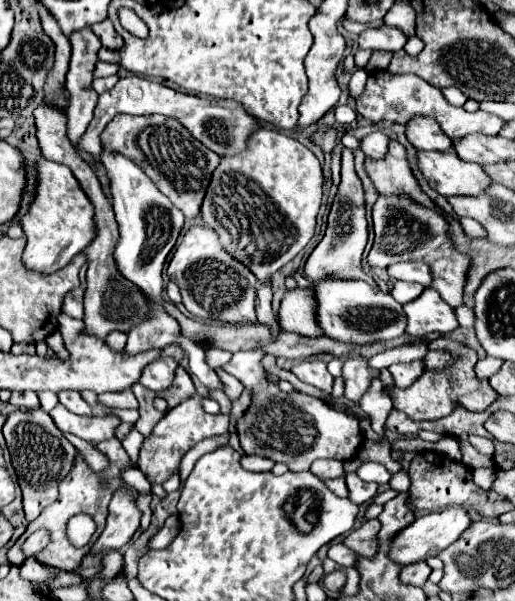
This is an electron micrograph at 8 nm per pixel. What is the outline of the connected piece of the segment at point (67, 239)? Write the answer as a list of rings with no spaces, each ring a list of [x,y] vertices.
[[[39,158],[35,164],[37,170],[37,188],[35,196],[21,218],[21,228],[27,238],[27,246],[23,252],[23,262],[31,270],[51,274],[61,266],[69,264],[75,254],[83,252],[95,234],[93,226],[93,206],[85,198],[71,170],[59,162],[51,162],[47,158]]]

